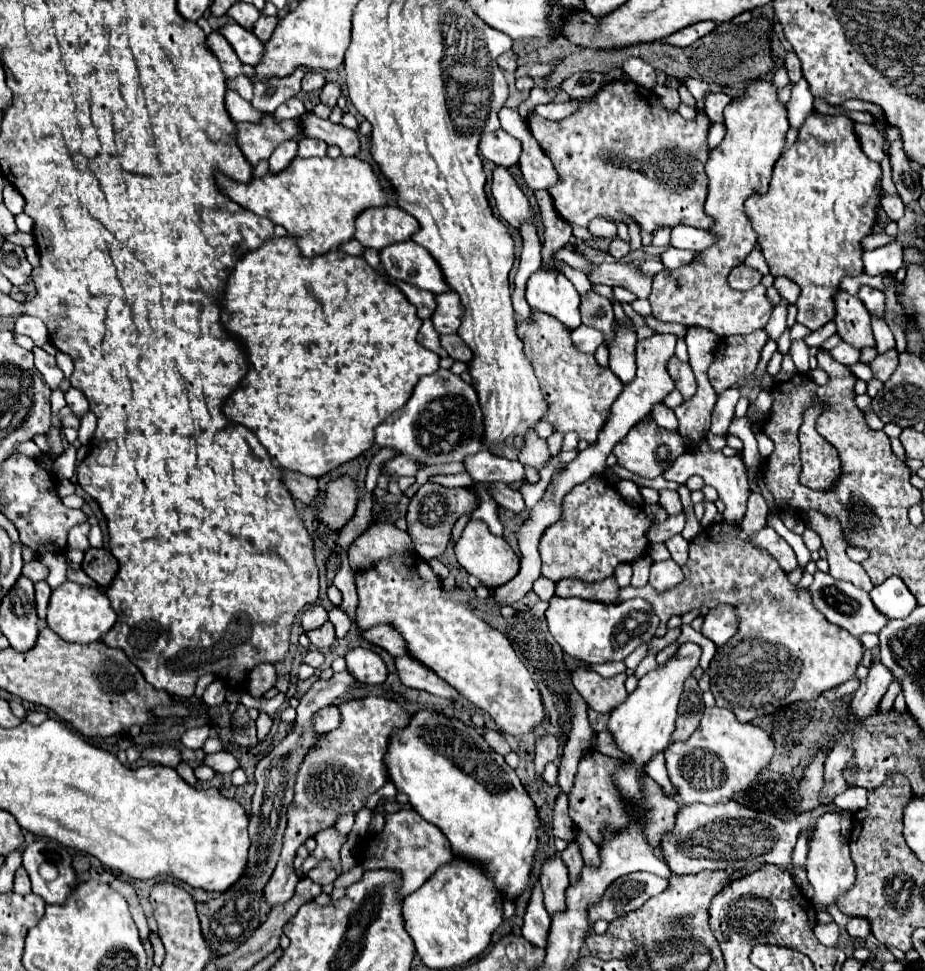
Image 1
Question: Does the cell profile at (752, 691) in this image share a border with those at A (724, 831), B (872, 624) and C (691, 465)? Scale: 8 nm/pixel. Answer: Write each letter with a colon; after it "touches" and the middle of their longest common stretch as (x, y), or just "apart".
A: apart
B: touches (827, 619)
C: touches (744, 515)

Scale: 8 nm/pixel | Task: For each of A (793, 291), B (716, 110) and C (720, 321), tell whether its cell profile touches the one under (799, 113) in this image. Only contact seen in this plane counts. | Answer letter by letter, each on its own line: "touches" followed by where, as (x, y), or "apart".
A: apart
B: apart
C: touches (787, 116)

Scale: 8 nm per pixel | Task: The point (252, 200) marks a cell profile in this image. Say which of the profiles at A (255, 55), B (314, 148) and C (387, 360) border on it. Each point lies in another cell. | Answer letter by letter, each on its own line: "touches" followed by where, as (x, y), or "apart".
A: apart
B: touches (311, 156)
C: touches (306, 255)

